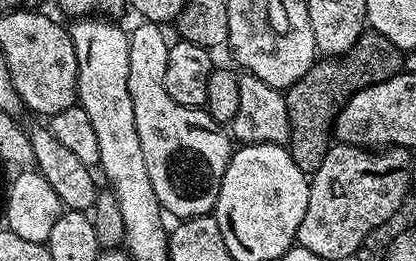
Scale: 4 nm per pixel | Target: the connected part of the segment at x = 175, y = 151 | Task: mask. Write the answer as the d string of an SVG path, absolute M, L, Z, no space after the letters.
M138 23L130 33L128 95L132 95L132 115L136 115L136 135L140 135L152 191L156 191L163 210L174 219L204 217L213 214L216 207L220 183L228 171L232 137L223 122L212 119L205 108L184 107L168 95L164 71L171 42L166 41L162 29L158 23Z

